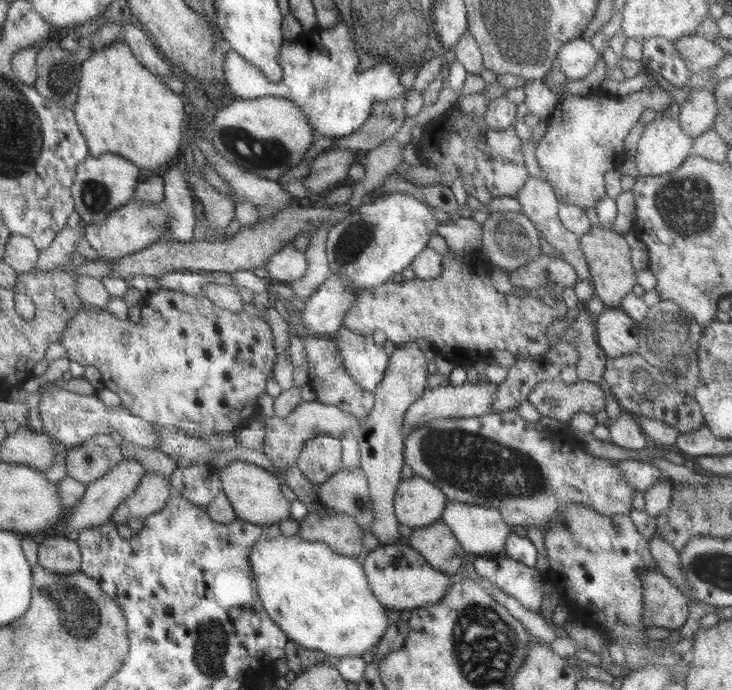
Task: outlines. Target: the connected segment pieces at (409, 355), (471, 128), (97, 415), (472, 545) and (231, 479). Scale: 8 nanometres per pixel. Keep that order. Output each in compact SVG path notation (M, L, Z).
M416 341L398 345L391 356L385 377L373 391L374 406L356 431L361 451L361 470L369 485L373 510L373 520L369 523L368 530L380 541L380 545L395 545L404 541L398 531L399 521L394 512L395 493L403 480L402 467L405 464L402 425L408 407L414 404L427 388L430 375L426 368L428 362L429 356Z
M456 104L452 108L435 121L424 120L423 135L416 146L423 164L440 172L444 186L462 178L467 194L484 205L496 196L516 197L530 176L521 149L524 142L515 128L496 131L476 117L462 114Z
M54 385L40 395L38 408L43 422L43 432L53 439L56 438L67 449L74 449L98 434L110 435L110 432L114 430L123 436L123 440L148 447L148 449L156 449L161 444L156 426L132 414L122 404L113 408L106 406L96 394L80 396L78 393Z
M450 501L445 507L444 516L440 520L457 536L458 542L461 543L462 549L467 552L469 558L487 555L497 556L497 553L505 552L506 541L513 533L513 528L505 522L501 510L494 507L475 506L470 503Z
M243 459L232 461L226 468L219 469L223 494L228 496L235 516L245 522L271 526L292 517L292 504L282 493L282 478L264 468L247 463Z

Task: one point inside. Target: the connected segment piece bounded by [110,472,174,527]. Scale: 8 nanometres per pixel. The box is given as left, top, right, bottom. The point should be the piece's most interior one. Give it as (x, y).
(152, 495)

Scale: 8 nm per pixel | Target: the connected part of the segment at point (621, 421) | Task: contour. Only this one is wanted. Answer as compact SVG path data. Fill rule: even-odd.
M623 411L616 420L606 423L610 432L610 440L622 449L629 449L630 451L642 451L646 447L647 435L638 425L637 416Z

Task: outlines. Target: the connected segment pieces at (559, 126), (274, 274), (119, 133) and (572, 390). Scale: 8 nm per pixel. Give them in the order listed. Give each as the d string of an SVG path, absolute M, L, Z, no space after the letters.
M553 68L542 80L558 97L556 109L548 119L548 130L538 141L534 154L543 172L550 178L559 202L574 204L593 213L596 204L604 198L604 174L615 170L626 158L626 142L634 127L655 120L658 112L669 111L672 93L669 88L652 84L624 97L615 94L594 94L589 97L566 94L570 78L561 68Z
M290 241L282 243L282 247L269 256L263 265L268 270L269 280L279 280L285 284L304 277L308 269L305 253L296 250Z
M116 42L102 49L92 50L81 66L78 98L73 105L77 126L88 140L94 157L106 153L122 155L139 167L156 171L162 164L170 164L182 148L182 126L186 118L184 100L162 84L160 77L144 68L125 43Z
M556 378L542 381L527 401L534 404L542 415L569 422L578 412L595 415L604 410L606 400L608 394L598 383L579 379L576 384L566 384L561 378Z

